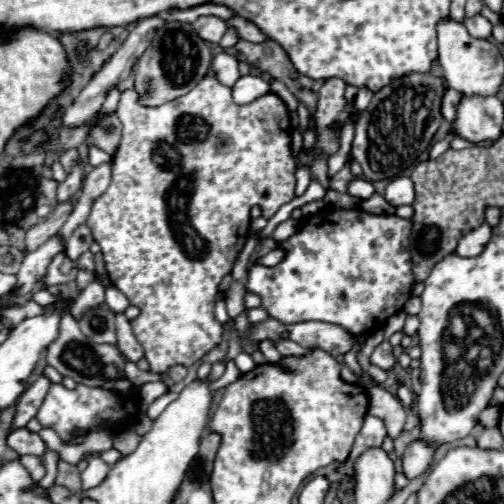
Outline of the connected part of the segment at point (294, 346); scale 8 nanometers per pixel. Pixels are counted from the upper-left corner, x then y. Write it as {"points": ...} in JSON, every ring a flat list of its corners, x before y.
{"points":[[290,340,278,344,278,352,282,356,303,356,309,355,312,351,312,348,304,348,295,342,290,342]]}

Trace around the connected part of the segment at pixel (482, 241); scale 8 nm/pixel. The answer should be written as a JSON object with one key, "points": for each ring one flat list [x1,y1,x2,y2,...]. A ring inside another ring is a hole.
{"points":[[482,224,480,228,468,232,460,242,458,242,458,248,456,248,456,254,458,256,464,256,464,258,474,258,474,256,480,256,486,248,486,244,490,242,490,236,492,236,492,228,488,224]]}

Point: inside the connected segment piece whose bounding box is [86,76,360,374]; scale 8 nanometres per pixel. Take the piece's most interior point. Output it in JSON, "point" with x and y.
{"point":[173,220]}

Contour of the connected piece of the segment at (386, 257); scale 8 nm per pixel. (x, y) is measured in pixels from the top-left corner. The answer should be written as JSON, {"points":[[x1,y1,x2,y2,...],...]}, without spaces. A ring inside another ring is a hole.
{"points":[[360,208,344,210,326,210,322,214,310,216,302,228,290,236,288,240,280,242,278,246,286,252,282,262,272,268,266,266,252,266,248,270,246,290,260,296,262,306,268,316,278,318,280,322,292,324,302,320,320,320,330,322,336,326,346,328,350,334,368,334,380,324,384,324,392,314,400,312,410,298,414,276,412,276,412,262,410,262,410,228,412,222,398,218,398,216,376,216,364,212]]}

